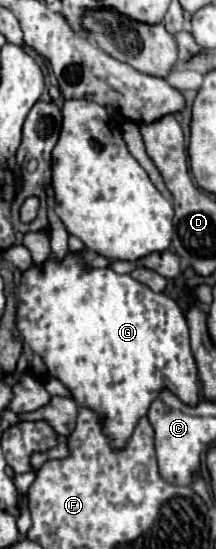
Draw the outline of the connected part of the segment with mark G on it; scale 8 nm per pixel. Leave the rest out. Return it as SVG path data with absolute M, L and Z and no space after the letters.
M68 253L62 263L56 263L50 257L42 267L32 265L22 273L16 325L24 343L44 359L48 373L62 381L76 405L88 407L98 415L102 433L106 433L114 451L126 447L138 421L148 415L158 391L168 389L190 407L200 401L200 379L190 351L188 323L178 303L164 293L150 291L130 275L118 275L108 267L86 271L82 255Z

